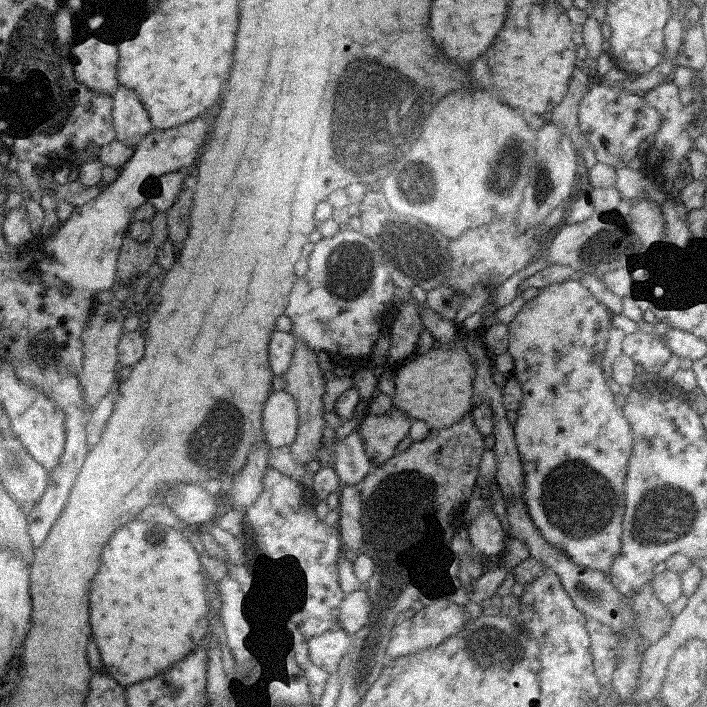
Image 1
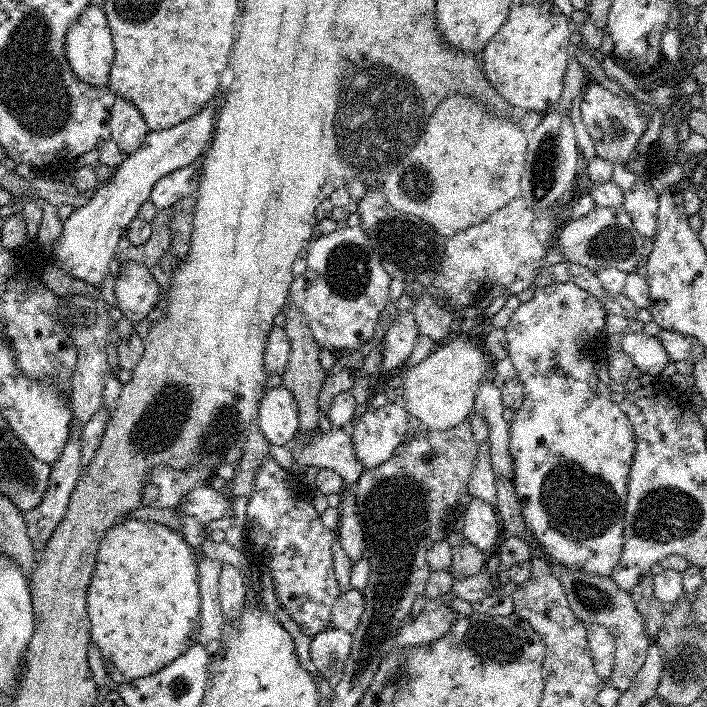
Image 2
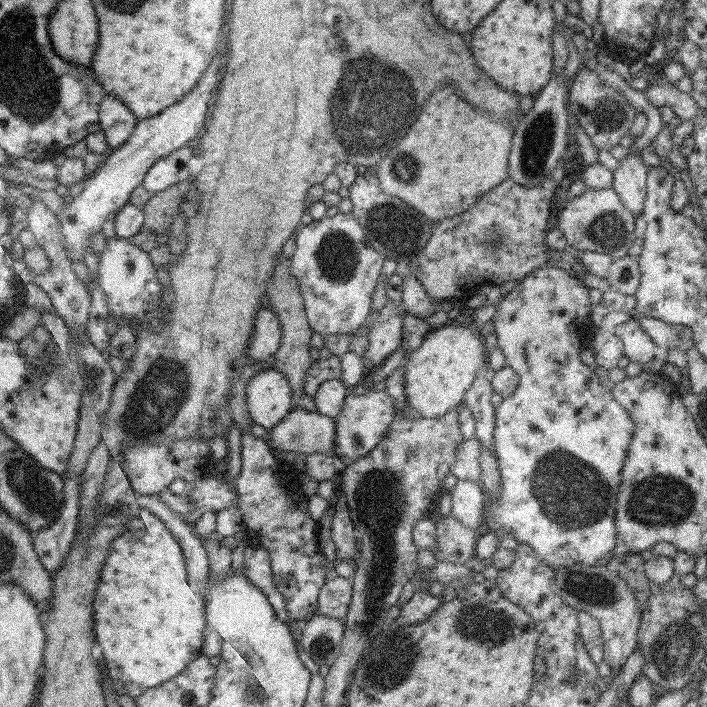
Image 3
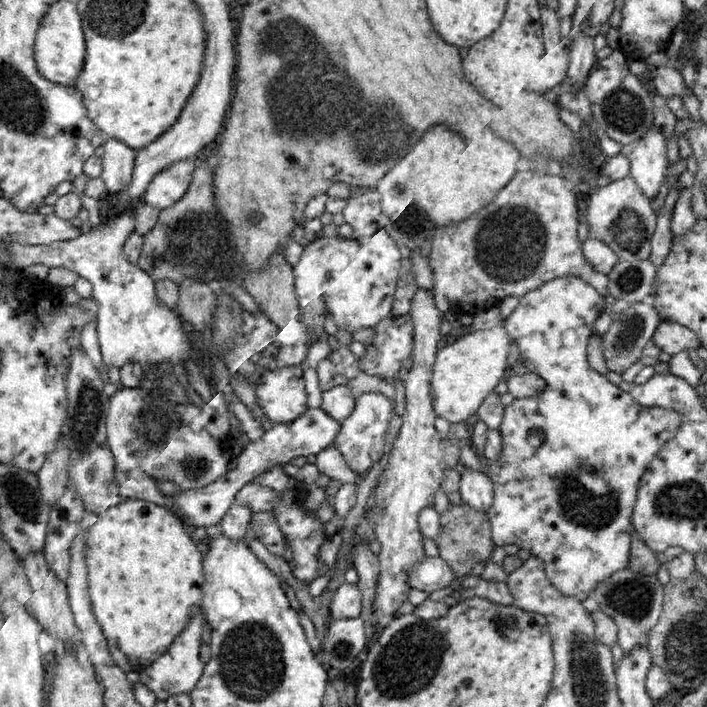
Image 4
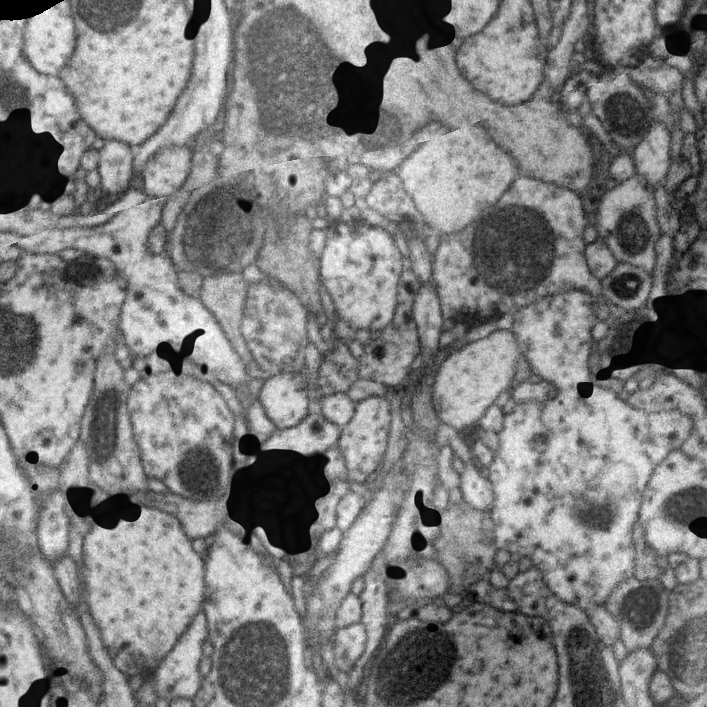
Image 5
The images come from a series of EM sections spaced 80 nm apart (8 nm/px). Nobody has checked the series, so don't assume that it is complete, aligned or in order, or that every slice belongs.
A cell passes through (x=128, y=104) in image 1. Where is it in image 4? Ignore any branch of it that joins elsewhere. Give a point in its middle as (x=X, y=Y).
(x=118, y=160)

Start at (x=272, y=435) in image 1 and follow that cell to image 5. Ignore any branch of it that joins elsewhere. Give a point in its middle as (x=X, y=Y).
(x=285, y=397)

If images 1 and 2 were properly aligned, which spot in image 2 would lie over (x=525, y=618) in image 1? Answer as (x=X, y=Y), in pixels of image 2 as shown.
(x=525, y=618)

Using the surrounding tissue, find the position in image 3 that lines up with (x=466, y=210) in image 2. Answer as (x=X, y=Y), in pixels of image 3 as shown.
(x=457, y=197)

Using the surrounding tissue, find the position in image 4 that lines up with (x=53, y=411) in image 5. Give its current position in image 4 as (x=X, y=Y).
(x=29, y=426)

